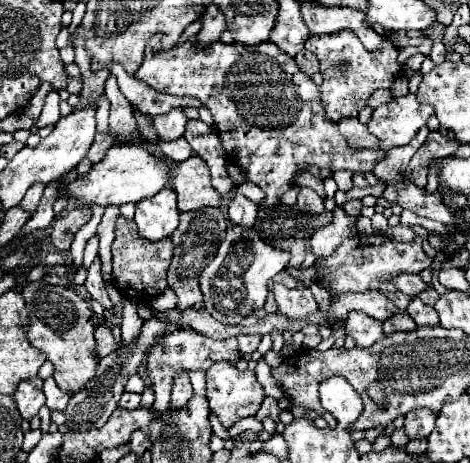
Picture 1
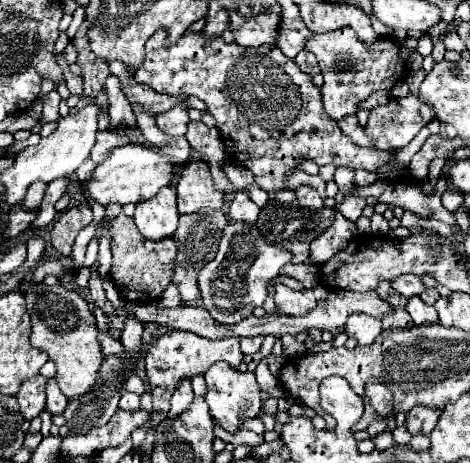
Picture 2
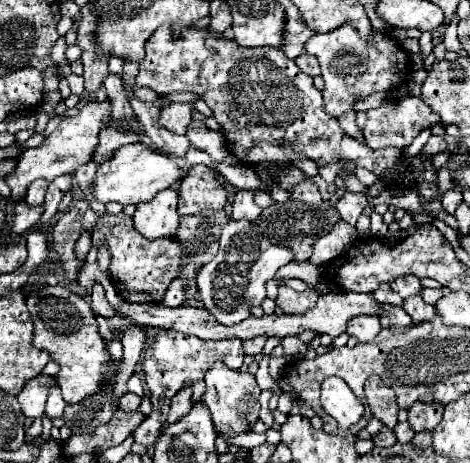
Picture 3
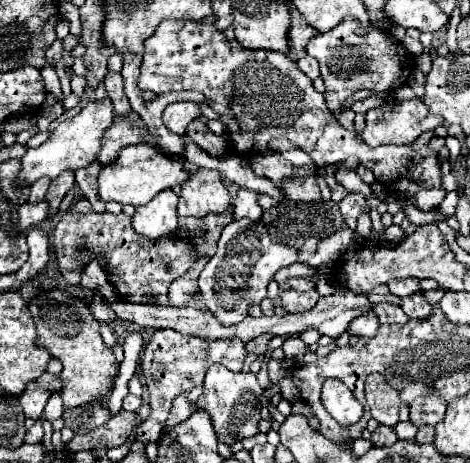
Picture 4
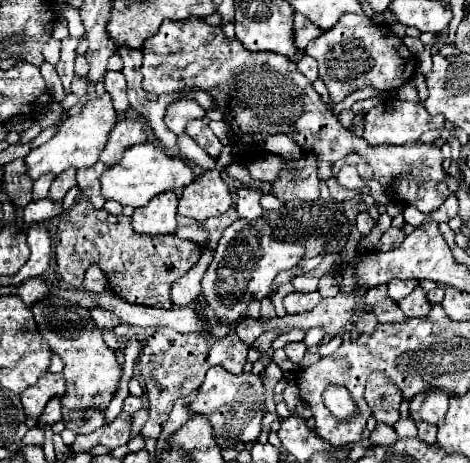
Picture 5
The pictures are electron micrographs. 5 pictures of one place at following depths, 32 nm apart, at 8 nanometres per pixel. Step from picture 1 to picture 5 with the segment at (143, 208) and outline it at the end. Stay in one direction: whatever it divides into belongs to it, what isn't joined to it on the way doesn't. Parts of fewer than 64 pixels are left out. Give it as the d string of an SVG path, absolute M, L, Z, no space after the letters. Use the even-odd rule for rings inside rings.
M162 192L154 196L146 206L140 206L132 214L132 226L140 234L164 236L176 230L176 206L178 196L174 192Z

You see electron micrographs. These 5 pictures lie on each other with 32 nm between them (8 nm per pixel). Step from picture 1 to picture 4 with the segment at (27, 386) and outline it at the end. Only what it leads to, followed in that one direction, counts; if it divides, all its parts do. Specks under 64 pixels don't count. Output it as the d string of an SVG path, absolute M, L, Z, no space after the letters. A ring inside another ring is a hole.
M44 372L40 378L36 378L32 384L28 384L28 388L18 396L26 418L32 418L32 420L42 418L46 400L50 396L50 388L60 390L60 380L58 380L58 376Z

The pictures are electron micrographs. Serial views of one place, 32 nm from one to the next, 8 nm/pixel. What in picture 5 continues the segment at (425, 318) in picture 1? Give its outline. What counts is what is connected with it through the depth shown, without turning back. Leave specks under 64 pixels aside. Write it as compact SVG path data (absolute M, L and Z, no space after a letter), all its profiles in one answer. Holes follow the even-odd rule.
M416 288L412 294L408 294L404 300L398 302L398 306L402 308L402 312L408 318L424 318L430 312L430 302L426 300L426 292L422 288Z

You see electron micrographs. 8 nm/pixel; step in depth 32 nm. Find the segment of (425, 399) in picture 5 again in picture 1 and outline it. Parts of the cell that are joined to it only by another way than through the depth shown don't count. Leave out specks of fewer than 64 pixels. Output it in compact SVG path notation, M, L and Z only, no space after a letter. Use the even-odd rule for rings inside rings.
M414 410L404 416L404 432L410 440L428 438L434 428L434 420L436 420L436 412Z

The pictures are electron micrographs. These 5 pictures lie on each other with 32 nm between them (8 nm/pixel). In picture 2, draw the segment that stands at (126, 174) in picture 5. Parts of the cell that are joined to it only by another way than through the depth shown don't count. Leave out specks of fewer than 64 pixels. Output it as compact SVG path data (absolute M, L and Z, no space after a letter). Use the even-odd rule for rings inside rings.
M126 144L120 148L114 148L108 158L98 164L82 188L82 196L86 200L94 200L102 206L108 204L138 204L142 200L148 200L158 194L160 188L168 186L174 178L174 164L166 154L154 152L150 148L144 148L142 144Z

